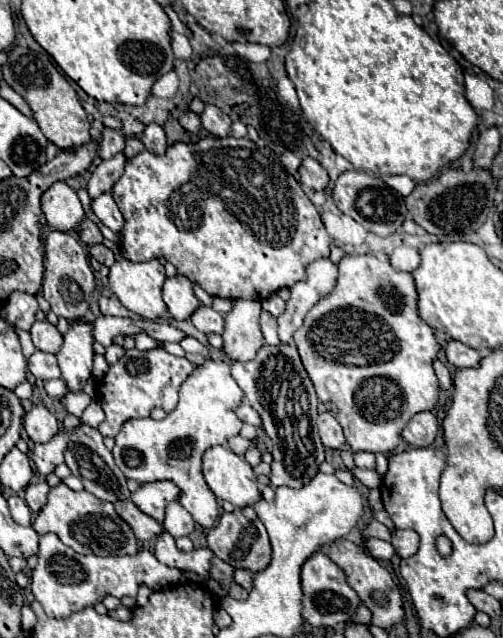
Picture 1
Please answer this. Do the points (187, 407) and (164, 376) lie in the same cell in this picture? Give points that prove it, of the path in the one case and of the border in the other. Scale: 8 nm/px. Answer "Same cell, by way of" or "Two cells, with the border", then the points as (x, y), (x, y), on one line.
Two cells, with the border (168, 414), (171, 411), (173, 411), (175, 407), (177, 407), (181, 385), (187, 380), (187, 377), (189, 377), (189, 375), (194, 371), (195, 367)

